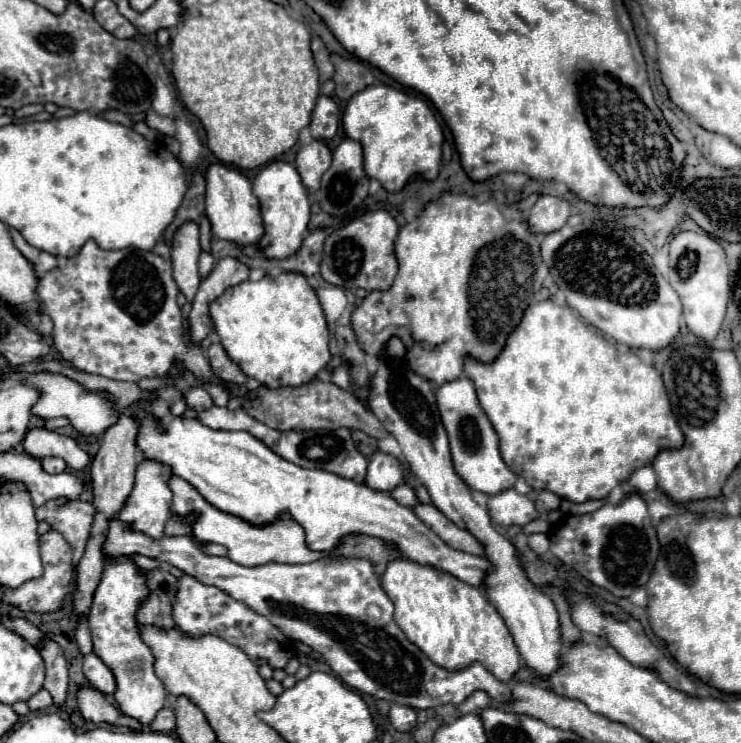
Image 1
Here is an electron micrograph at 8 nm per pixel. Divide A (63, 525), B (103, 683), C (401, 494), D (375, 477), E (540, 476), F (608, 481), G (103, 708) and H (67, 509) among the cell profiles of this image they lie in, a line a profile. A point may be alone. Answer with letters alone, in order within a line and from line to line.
A H
B
C
D
E F
G

